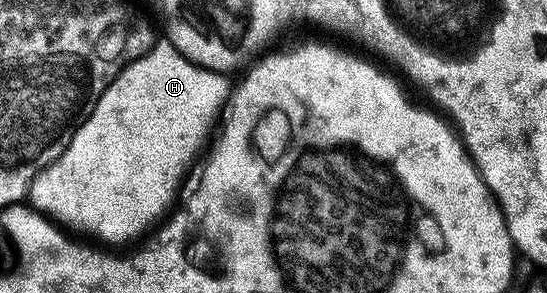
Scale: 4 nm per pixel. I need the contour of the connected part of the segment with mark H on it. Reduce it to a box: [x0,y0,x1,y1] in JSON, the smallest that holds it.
[30,41,233,248]

